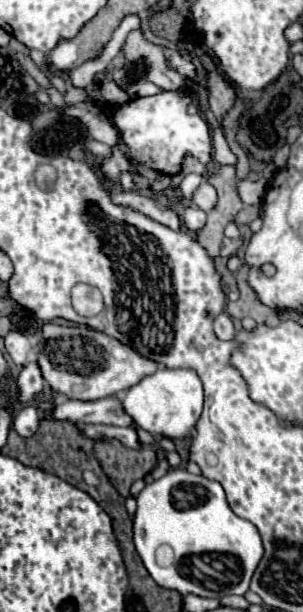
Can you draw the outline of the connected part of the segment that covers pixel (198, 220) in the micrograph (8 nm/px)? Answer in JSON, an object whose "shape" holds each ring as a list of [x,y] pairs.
{"shape":[[[193,204],[179,206],[179,214],[181,214],[181,220],[183,220],[185,228],[191,230],[191,232],[197,232],[205,224],[205,218],[207,218],[207,214]]]}

